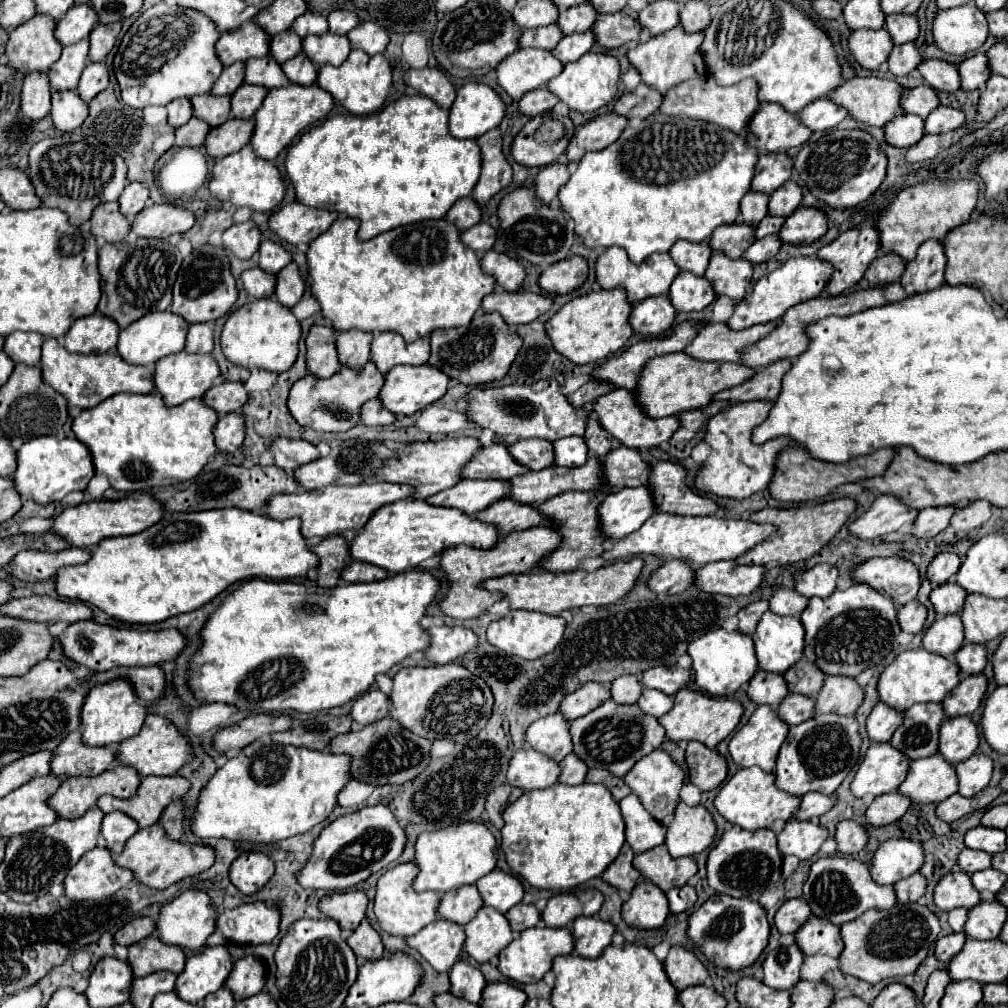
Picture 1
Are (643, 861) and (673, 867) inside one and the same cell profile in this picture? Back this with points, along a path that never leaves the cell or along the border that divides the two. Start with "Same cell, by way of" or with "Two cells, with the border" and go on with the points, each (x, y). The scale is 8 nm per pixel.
Same cell, by way of (658, 871)

